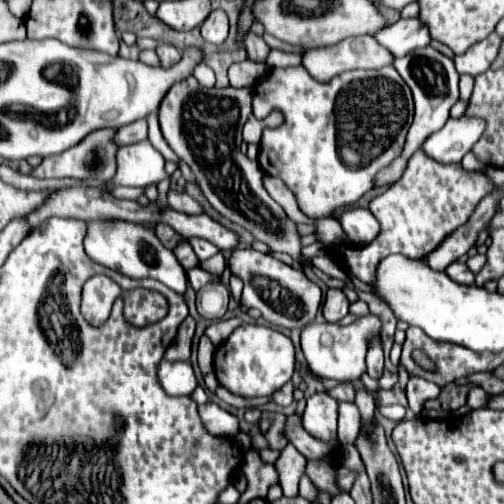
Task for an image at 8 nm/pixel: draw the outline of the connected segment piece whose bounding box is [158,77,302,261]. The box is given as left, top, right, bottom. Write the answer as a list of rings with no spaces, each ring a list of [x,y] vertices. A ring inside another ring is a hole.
[[[194,77],[176,83],[164,97],[158,119],[170,149],[192,169],[204,197],[232,223],[250,231],[272,251],[288,253],[294,261],[302,259],[302,245],[296,223],[262,187],[262,169],[240,153],[242,125],[252,113],[252,89],[224,87],[206,89]]]

